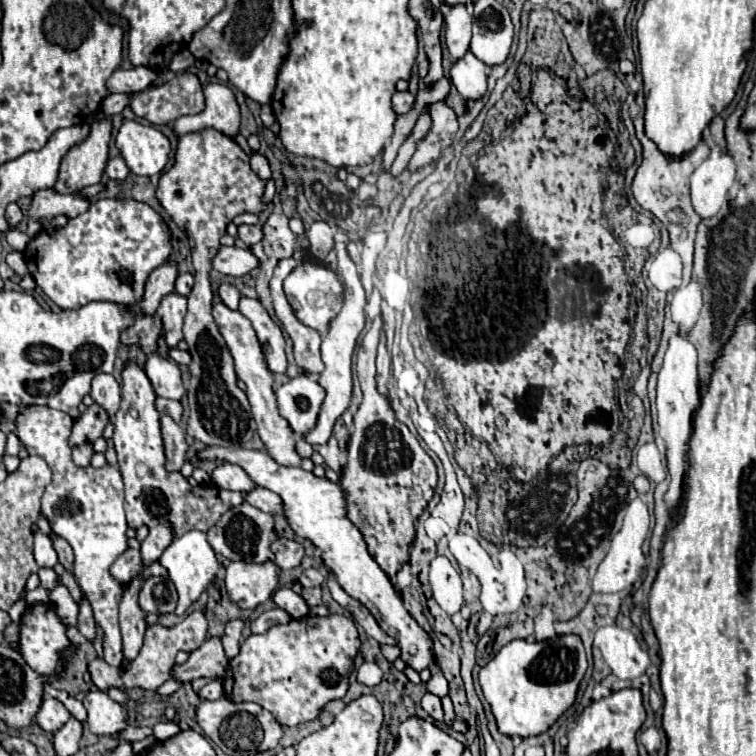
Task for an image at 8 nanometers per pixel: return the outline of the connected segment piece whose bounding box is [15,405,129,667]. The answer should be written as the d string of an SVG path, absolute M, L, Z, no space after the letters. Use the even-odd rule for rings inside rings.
M31 405L25 413L17 417L17 437L27 447L31 455L39 455L47 461L53 471L51 483L45 487L41 499L41 511L47 517L53 533L63 537L75 551L75 567L73 575L77 577L85 599L93 607L93 615L97 625L103 629L103 649L105 661L113 667L119 667L123 661L121 655L121 633L119 633L119 603L125 593L123 583L119 583L111 573L111 565L115 559L129 549L127 537L127 519L125 519L125 487L119 467L103 465L103 467L75 467L71 461L71 449L68 438L74 420L57 409Z

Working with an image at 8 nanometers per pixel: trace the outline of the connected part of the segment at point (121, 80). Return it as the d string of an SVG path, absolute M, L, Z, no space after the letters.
M129 67L129 69L117 69L109 77L109 93L137 93L149 87L159 73L151 67Z

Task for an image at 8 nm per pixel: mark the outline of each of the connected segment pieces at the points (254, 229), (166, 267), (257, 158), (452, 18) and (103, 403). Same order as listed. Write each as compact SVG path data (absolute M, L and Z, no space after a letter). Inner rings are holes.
M243 224L239 227L239 235L237 235L237 237L251 247L251 245L255 245L255 243L259 243L259 241L263 239L261 225Z
M167 259L167 263L157 267L153 275L149 275L149 283L145 285L145 303L141 303L141 311L155 313L161 297L175 291L175 279L177 279L177 261Z
M259 151L251 153L251 169L261 177L261 179L269 179L271 177L271 169L269 169L269 161L265 155L261 155Z
M463 5L453 7L449 11L445 29L447 29L445 43L447 43L447 49L449 49L451 57L455 61L465 57L465 53L469 51L469 41L471 41L471 17L467 15Z
M95 375L89 395L101 409L107 411L111 419L115 417L121 405L121 387L113 375Z

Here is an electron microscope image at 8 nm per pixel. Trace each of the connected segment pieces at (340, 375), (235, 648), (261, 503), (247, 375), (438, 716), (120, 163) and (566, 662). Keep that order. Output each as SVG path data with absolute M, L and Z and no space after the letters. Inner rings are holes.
M337 231L335 241L337 241L337 247L327 255L327 259L323 263L331 271L335 271L339 275L339 279L343 283L343 289L345 289L345 303L343 303L341 313L329 323L329 331L327 331L323 343L321 343L321 357L323 357L325 369L323 369L323 373L319 377L319 385L327 391L327 397L325 397L325 401L321 405L321 413L319 413L315 429L311 429L305 435L305 441L311 443L311 445L325 445L329 441L335 421L347 411L347 407L351 403L351 395L353 395L351 359L353 359L353 351L355 351L355 345L357 345L357 337L365 327L365 311L363 311L365 309L365 289L363 289L363 285L359 281L359 273L357 273L355 263L349 259L349 255L345 251L345 243L349 239L347 239L347 235L343 231Z
M229 621L227 629L225 629L225 635L221 637L227 659L233 659L233 657L239 655L239 637L241 637L241 631L243 631L243 621Z
M255 487L249 495L245 495L245 501L255 505L257 509L269 513L269 515L283 515L283 501L279 495L263 489L263 487Z
M223 303L213 305L213 317L215 317L215 323L217 323L229 351L231 351L231 357L235 359L237 377L241 381L245 381L245 385L247 385L247 397L249 397L249 403L251 403L253 417L257 421L257 433L259 433L261 441L265 443L265 449L267 449L269 457L275 459L279 465L285 465L285 467L301 467L303 459L301 459L301 455L297 453L297 447L295 447L295 437L297 435L291 431L287 419L283 419L277 411L277 401L275 401L275 393L273 393L275 377L265 367L263 351L261 351L261 345L257 341L257 335L253 331L249 319L245 315L241 315L239 311L231 311Z
M425 693L423 697L423 709L427 715L431 715L435 721L443 721L443 707L441 707L441 699L431 695L431 693Z
M121 155L109 159L107 169L105 169L105 175L107 175L109 179L125 179L125 177L129 175L129 167L127 167L125 159L123 159Z
M557 635L549 641L525 641L515 639L507 643L481 671L479 671L479 683L483 689L485 699L491 705L491 711L497 719L497 727L501 733L513 737L533 737L545 733L573 703L577 697L579 683L587 671L587 653L583 647L583 641L579 635Z

